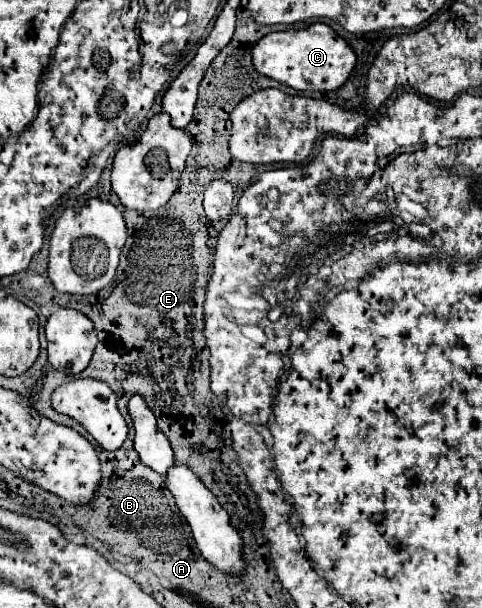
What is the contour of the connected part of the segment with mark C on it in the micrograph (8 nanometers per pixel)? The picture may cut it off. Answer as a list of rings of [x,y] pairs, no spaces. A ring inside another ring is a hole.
[[[316,22],[302,30],[284,30],[264,36],[252,48],[254,68],[294,90],[338,90],[356,66],[356,54],[350,44],[338,36],[328,24]]]

